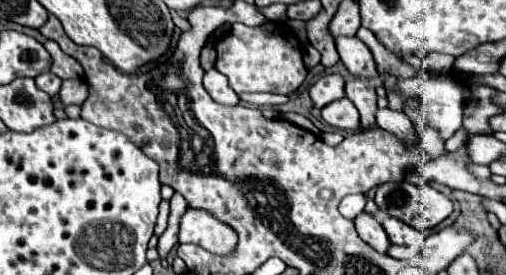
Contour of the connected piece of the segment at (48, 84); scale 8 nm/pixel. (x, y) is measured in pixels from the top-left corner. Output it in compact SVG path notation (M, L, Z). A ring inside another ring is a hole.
M51 72L39 74L39 76L35 78L35 82L37 82L37 88L41 88L43 92L47 92L49 96L55 96L55 94L59 92L59 88L61 88L61 78L57 78L57 76L51 74Z

